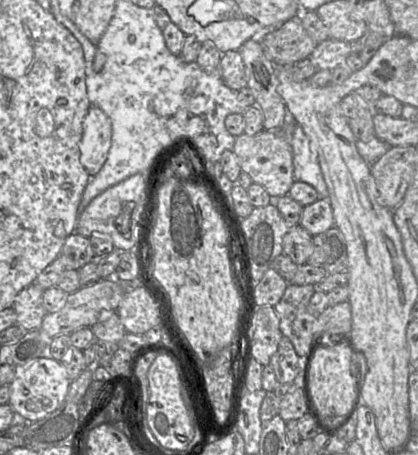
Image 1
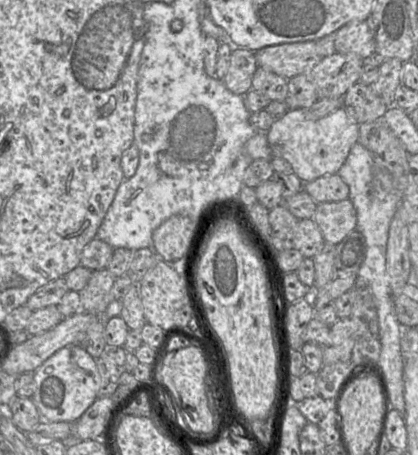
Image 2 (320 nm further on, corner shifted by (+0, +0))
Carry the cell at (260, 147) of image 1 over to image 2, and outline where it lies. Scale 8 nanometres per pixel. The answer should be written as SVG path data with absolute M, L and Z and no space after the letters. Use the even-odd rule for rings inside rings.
M342 106L318 120L313 120L308 116L308 109L298 108L288 110L281 118L275 120L266 134L273 157L280 157L288 161L292 166L292 171L304 183L307 183L322 176L338 173L352 146L359 140L359 125Z

